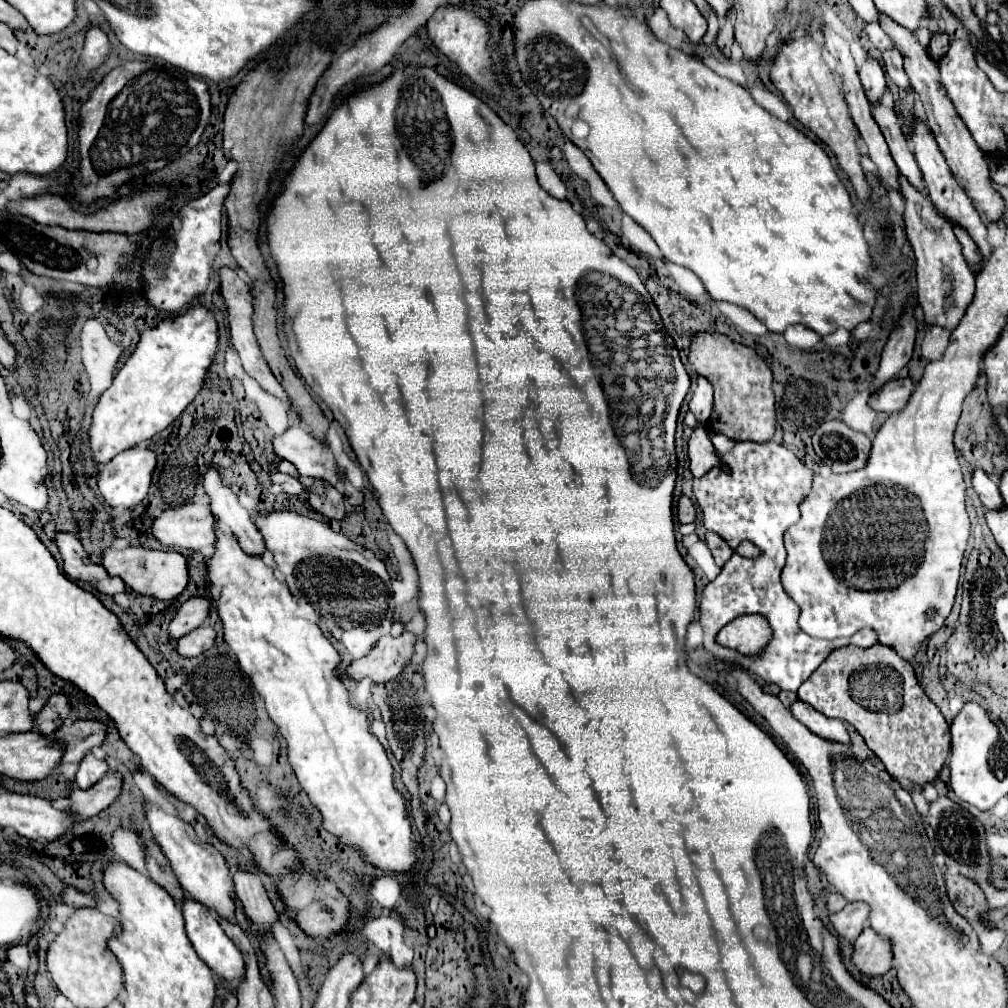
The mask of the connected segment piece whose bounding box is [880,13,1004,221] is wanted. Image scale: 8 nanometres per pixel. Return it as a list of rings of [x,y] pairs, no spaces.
[[[880,13],[880,25],[882,29],[890,35],[890,39],[894,41],[896,49],[902,53],[904,57],[904,69],[910,77],[910,83],[912,83],[912,89],[918,93],[924,109],[926,109],[926,115],[928,115],[928,127],[942,151],[942,155],[946,157],[952,173],[956,177],[962,177],[966,179],[968,187],[966,187],[966,193],[968,197],[976,203],[976,207],[986,215],[988,221],[998,221],[1004,213],[1004,201],[1002,197],[992,189],[992,181],[990,181],[990,175],[988,175],[988,167],[986,167],[986,161],[984,161],[984,155],[982,151],[978,149],[976,141],[972,139],[972,135],[968,133],[968,127],[964,125],[964,121],[958,117],[952,101],[948,99],[948,93],[946,89],[942,87],[940,83],[940,71],[938,71],[938,65],[928,57],[928,51],[924,47],[920,47],[920,43],[916,41],[916,37],[912,33],[908,33],[908,29],[900,29],[900,25],[896,25],[894,21],[888,21],[888,17],[884,17]]]

